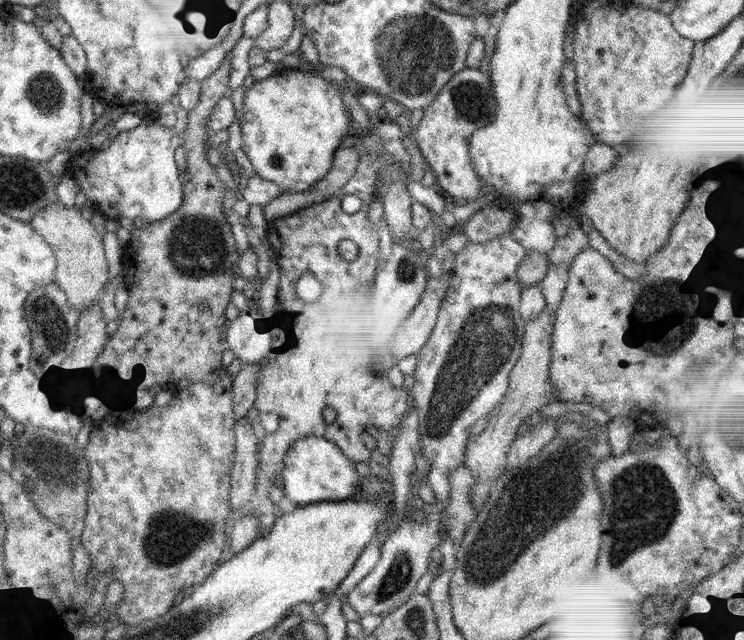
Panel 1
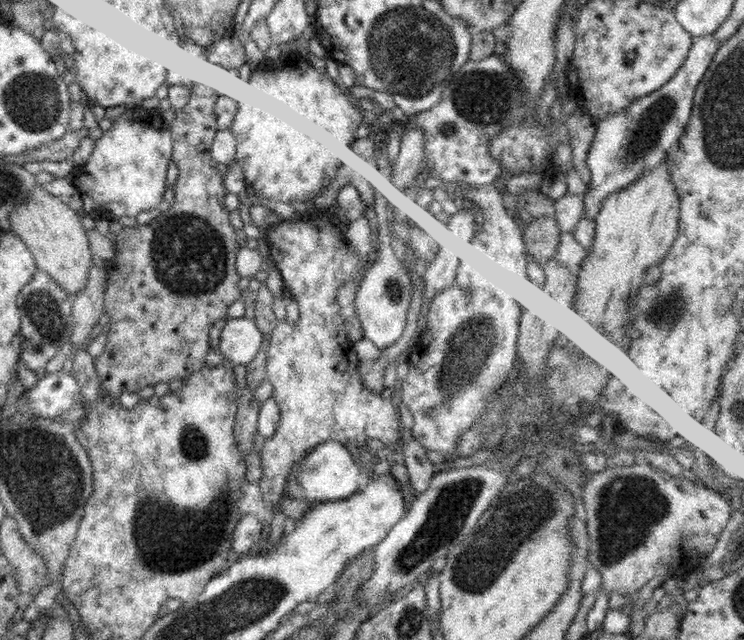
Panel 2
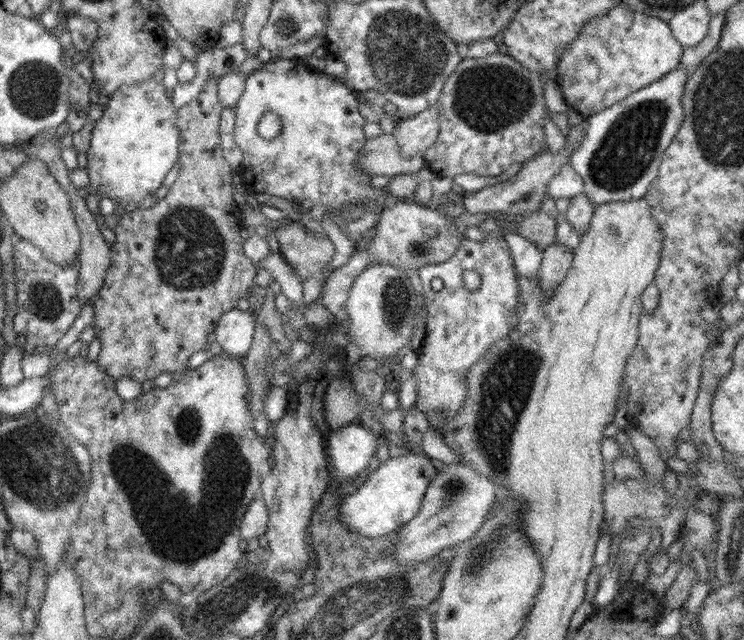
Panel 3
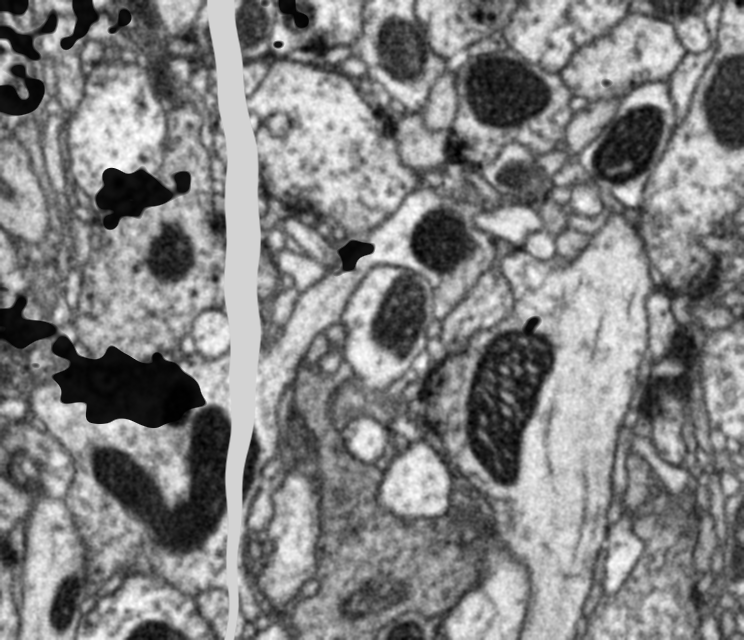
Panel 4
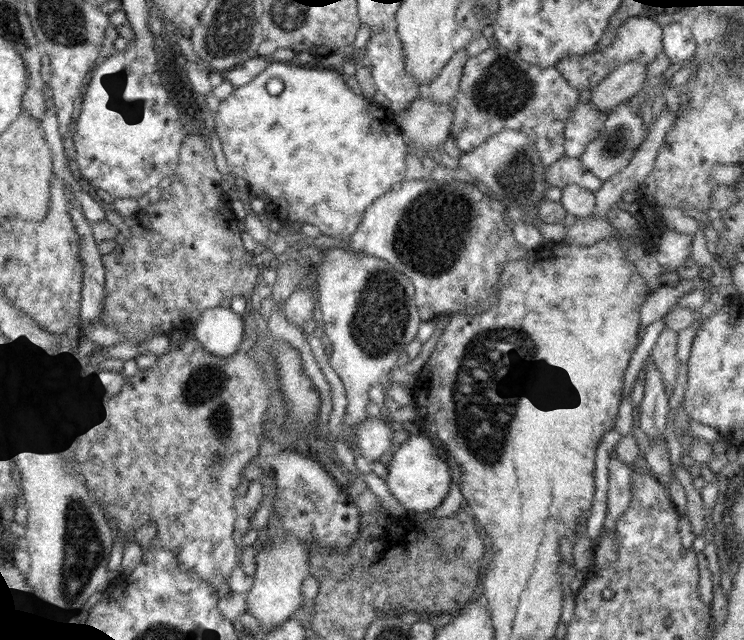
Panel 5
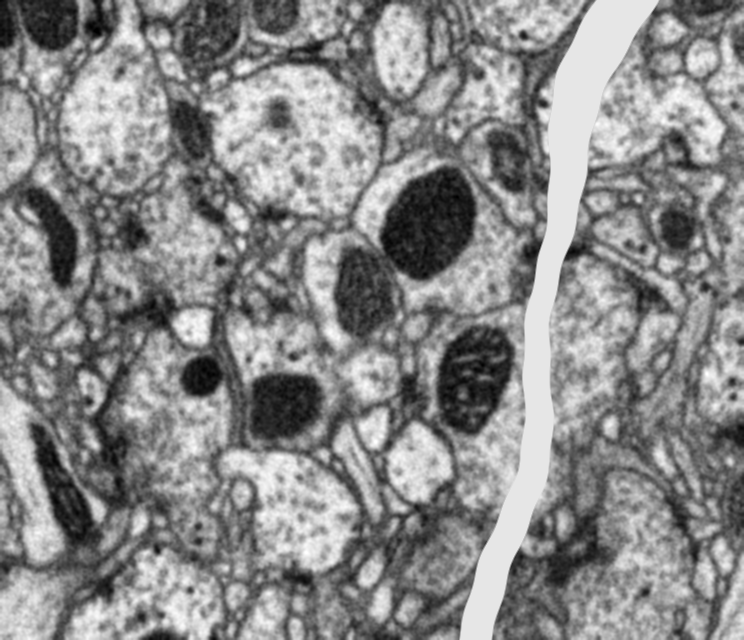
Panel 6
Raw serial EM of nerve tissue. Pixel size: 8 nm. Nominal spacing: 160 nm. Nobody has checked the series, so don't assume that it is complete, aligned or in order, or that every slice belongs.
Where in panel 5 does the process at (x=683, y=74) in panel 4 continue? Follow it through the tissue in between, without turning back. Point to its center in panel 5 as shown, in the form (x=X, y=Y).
(x=629, y=179)

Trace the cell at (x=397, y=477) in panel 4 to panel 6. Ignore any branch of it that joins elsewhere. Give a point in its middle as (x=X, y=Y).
(x=418, y=464)

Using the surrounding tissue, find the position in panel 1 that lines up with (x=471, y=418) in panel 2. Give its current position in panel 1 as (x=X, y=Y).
(x=478, y=407)

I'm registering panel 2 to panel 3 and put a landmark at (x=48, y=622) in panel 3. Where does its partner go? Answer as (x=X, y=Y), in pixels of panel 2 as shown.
(x=40, y=635)

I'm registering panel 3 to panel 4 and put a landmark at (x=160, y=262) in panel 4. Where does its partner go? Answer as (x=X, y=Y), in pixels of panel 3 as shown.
(x=175, y=261)

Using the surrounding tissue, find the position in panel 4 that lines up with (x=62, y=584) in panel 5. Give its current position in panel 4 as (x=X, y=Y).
(x=54, y=584)

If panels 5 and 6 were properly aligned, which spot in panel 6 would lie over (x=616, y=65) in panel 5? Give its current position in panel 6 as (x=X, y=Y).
(x=642, y=72)

